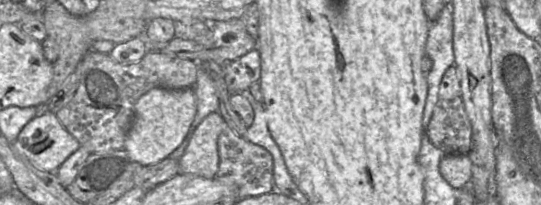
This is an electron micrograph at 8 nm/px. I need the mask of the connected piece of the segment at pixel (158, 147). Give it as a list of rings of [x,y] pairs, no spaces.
[[[153,88],[135,104],[134,118],[127,134],[124,150],[139,166],[156,164],[175,151],[186,137],[194,120],[197,98],[194,88]]]

